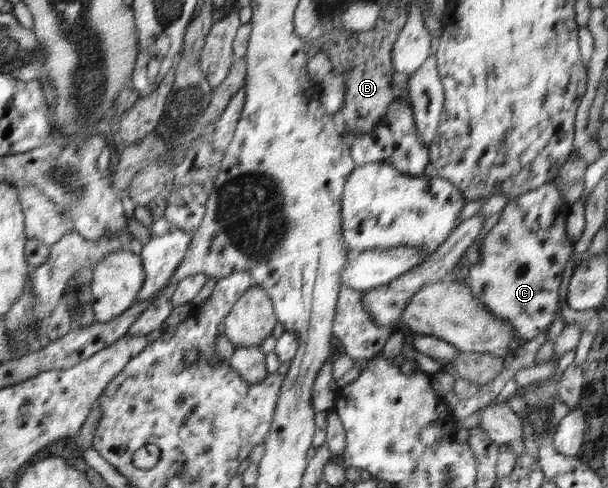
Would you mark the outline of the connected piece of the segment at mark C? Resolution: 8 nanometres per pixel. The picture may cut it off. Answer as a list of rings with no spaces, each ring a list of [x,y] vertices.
[[[555,181],[523,193],[505,206],[498,222],[481,242],[481,260],[477,264],[455,265],[451,270],[453,281],[469,286],[473,298],[483,304],[489,315],[508,325],[514,331],[514,338],[522,340],[523,343],[548,331],[557,314],[561,277],[574,251],[573,240],[569,240],[565,227],[567,213],[567,206]]]

